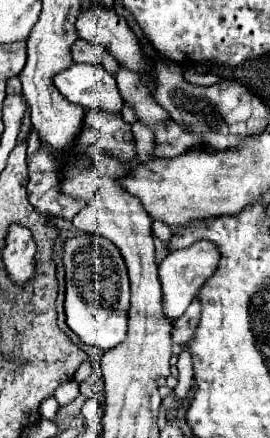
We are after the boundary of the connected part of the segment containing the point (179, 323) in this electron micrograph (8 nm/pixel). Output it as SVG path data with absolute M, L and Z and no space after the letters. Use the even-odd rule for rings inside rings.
M193 300L193 304L187 308L187 312L173 322L173 330L171 330L171 342L173 344L183 346L193 338L199 312L201 312L201 302Z

